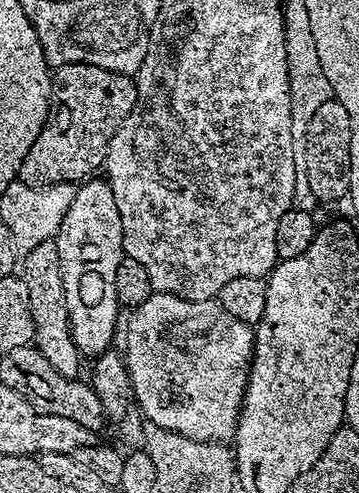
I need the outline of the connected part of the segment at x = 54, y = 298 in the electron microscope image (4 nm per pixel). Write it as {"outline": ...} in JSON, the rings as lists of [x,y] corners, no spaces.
{"outline":[[[54,241],[37,244],[37,248],[26,251],[21,258],[21,276],[25,280],[25,288],[29,288],[31,315],[35,325],[34,345],[57,368],[57,372],[66,378],[78,379],[81,355],[71,335],[71,321],[65,300],[63,273],[59,267],[59,253]]]}

